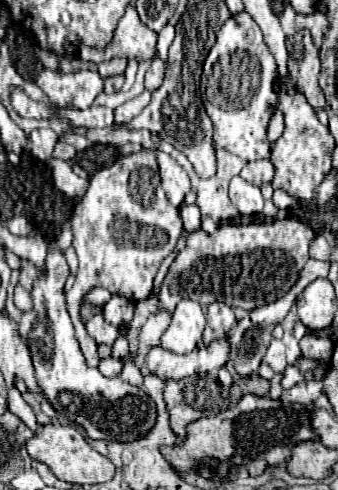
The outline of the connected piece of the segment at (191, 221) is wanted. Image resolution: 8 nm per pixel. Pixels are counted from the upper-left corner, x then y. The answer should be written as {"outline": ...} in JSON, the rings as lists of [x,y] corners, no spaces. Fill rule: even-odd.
{"outline":[[[192,206],[194,212],[182,212],[182,220],[184,220],[184,230],[194,232],[200,228],[200,212],[196,212],[198,208]]]}

